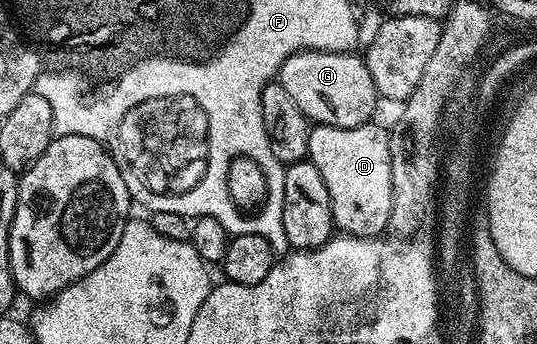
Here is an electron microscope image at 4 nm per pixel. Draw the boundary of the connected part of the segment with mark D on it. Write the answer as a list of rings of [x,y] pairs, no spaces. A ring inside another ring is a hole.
[[[378,122],[355,128],[327,124],[311,127],[308,159],[320,170],[332,202],[335,229],[348,236],[381,237],[389,229],[392,214],[392,158],[388,158],[389,131]]]

